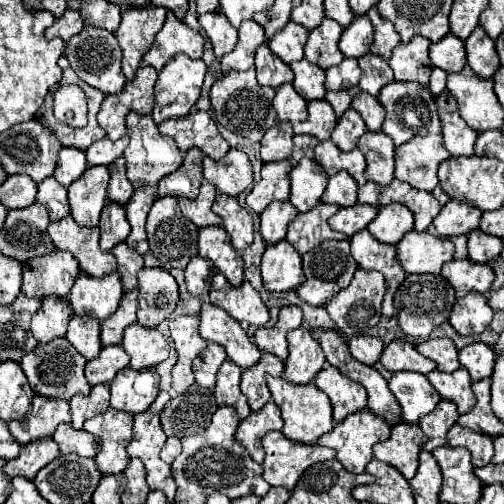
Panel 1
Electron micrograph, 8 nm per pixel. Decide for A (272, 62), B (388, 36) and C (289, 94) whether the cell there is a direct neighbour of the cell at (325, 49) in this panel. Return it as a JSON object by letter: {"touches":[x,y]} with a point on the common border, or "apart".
{"A":"apart","B":"apart","C":"apart"}

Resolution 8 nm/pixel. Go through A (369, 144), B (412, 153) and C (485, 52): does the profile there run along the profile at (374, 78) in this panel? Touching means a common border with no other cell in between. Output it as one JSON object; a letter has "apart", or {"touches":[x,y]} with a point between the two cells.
{"A":"apart","B":"apart","C":"apart"}

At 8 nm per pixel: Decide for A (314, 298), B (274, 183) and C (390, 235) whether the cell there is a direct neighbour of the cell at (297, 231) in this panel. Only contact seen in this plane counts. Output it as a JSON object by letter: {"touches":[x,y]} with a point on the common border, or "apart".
{"A":{"touches":[324,241]},"B":"apart","C":"apart"}

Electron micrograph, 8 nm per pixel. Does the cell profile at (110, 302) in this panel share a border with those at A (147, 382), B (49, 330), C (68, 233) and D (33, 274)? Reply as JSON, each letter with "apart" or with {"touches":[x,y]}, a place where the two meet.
{"A":"apart","B":{"touches":[70,305]},"C":{"touches":[97,276]},"D":{"touches":[72,285]}}

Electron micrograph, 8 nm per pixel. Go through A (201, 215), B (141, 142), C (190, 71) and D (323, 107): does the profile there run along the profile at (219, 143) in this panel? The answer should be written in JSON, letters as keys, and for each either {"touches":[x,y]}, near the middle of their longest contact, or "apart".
{"A":"apart","B":{"touches":[170,137]},"C":{"touches":[177,117]},"D":"apart"}

